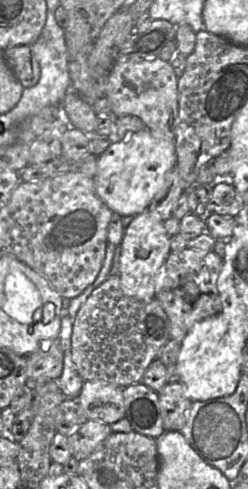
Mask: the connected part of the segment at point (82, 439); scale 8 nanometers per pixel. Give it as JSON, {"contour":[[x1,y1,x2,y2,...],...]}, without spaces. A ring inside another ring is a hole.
{"contour":[[87,420,68,437,70,452,78,462,87,458,112,433,110,425]]}

